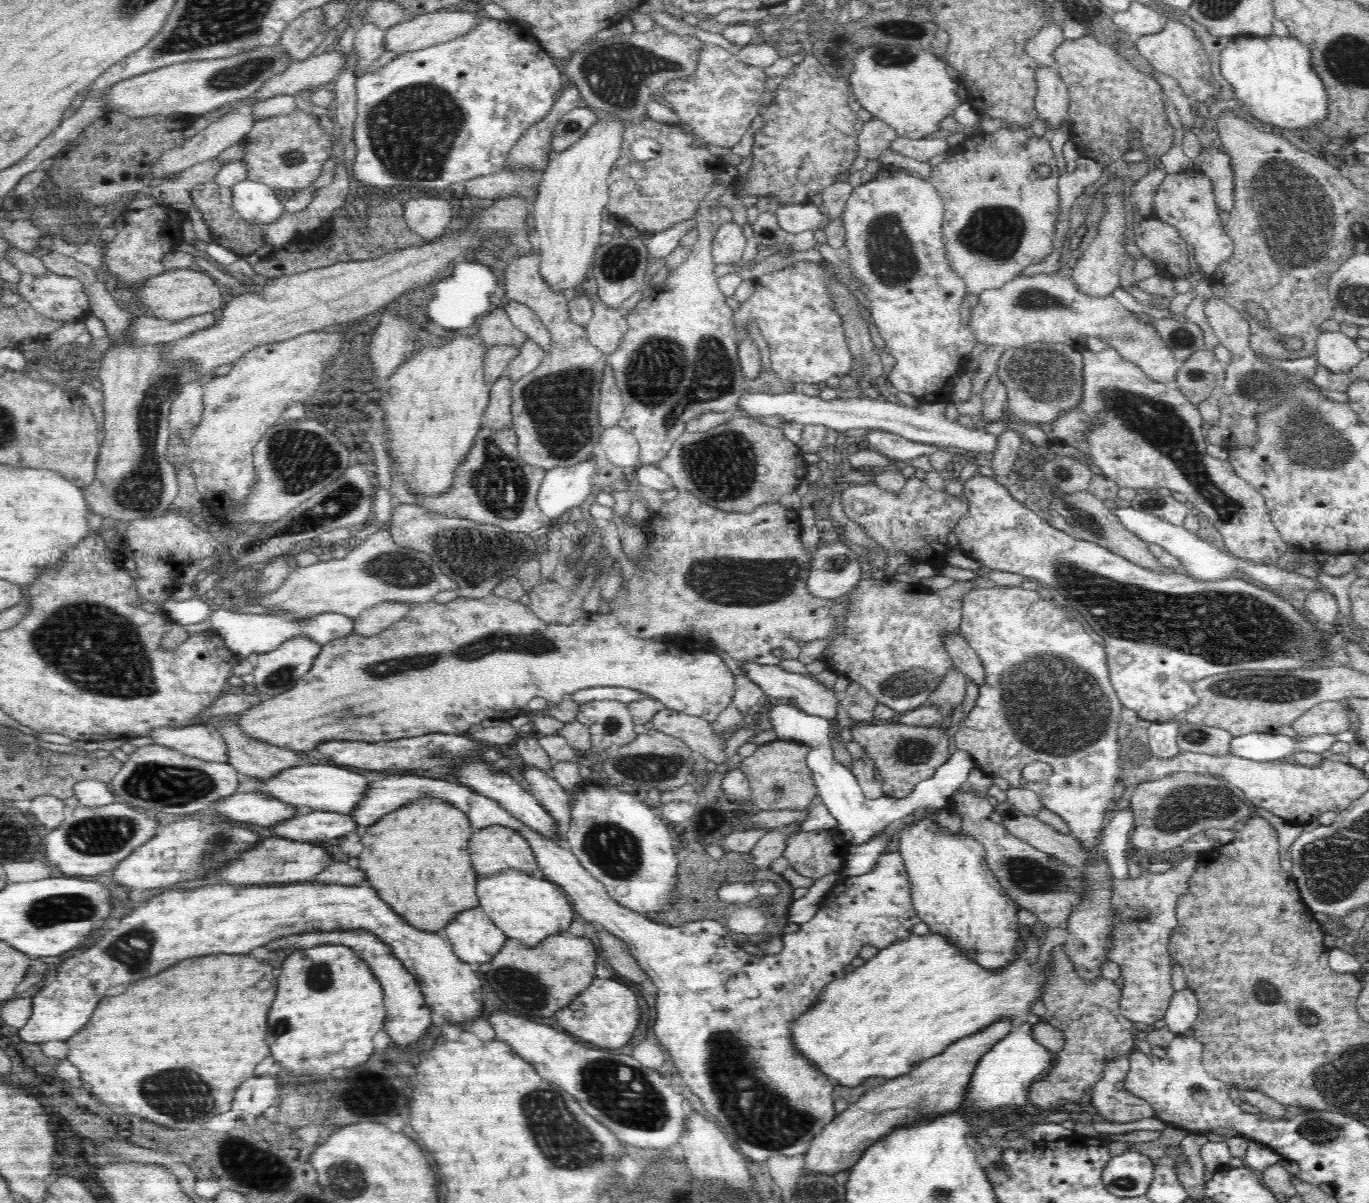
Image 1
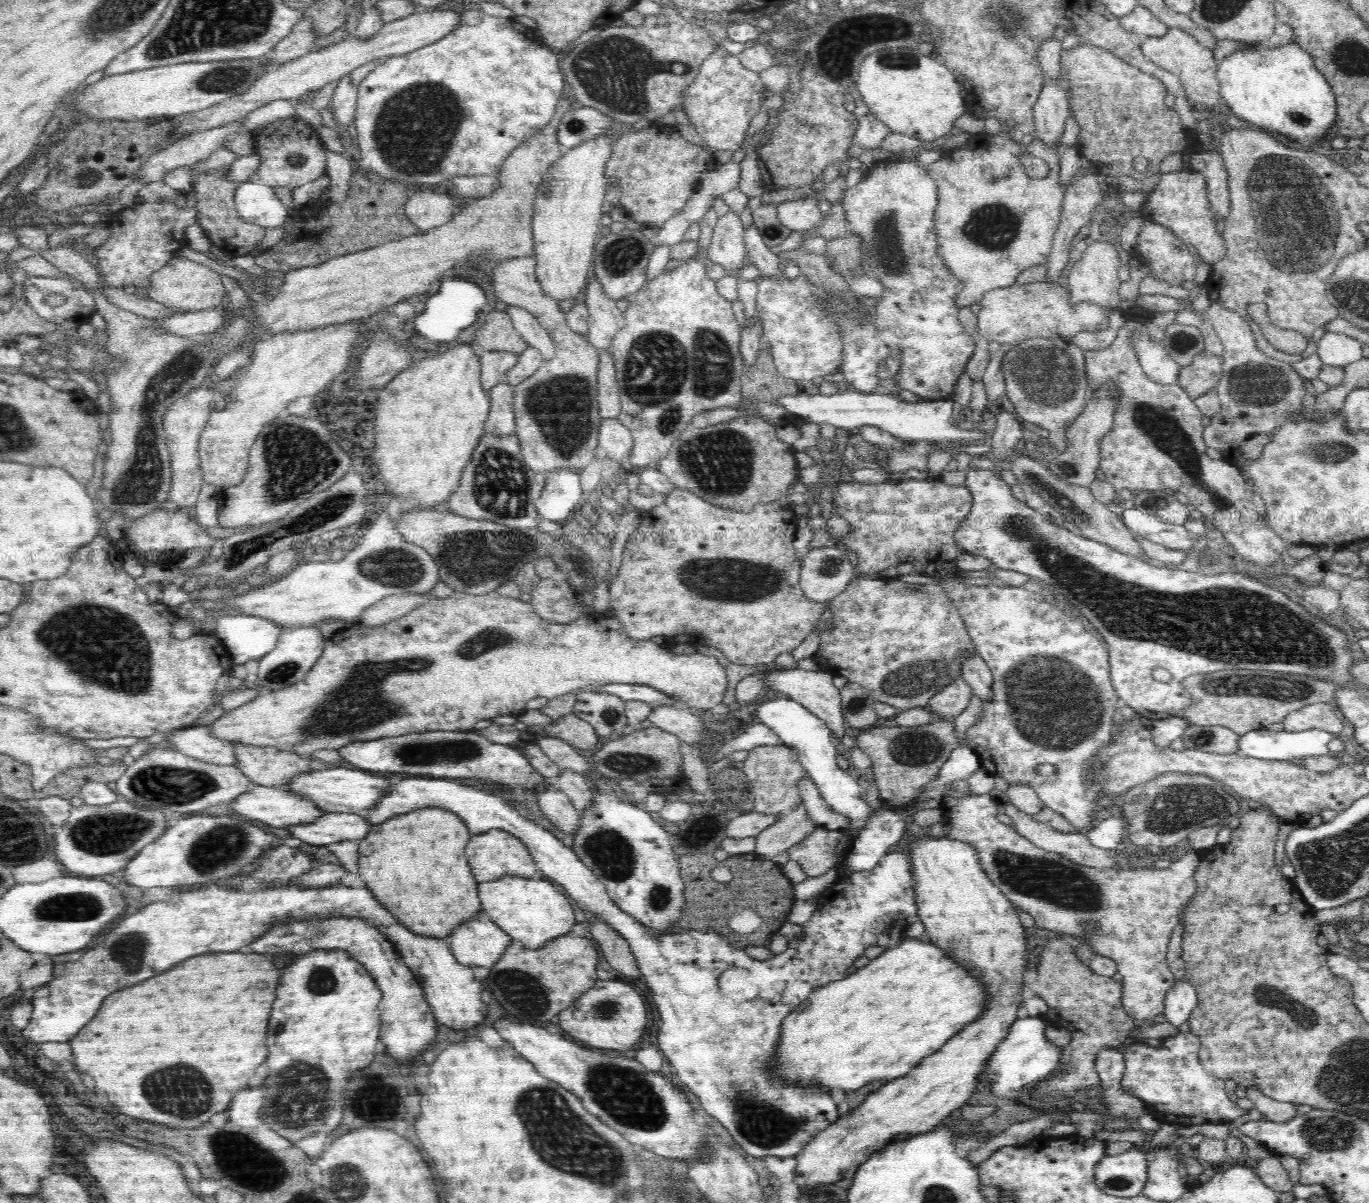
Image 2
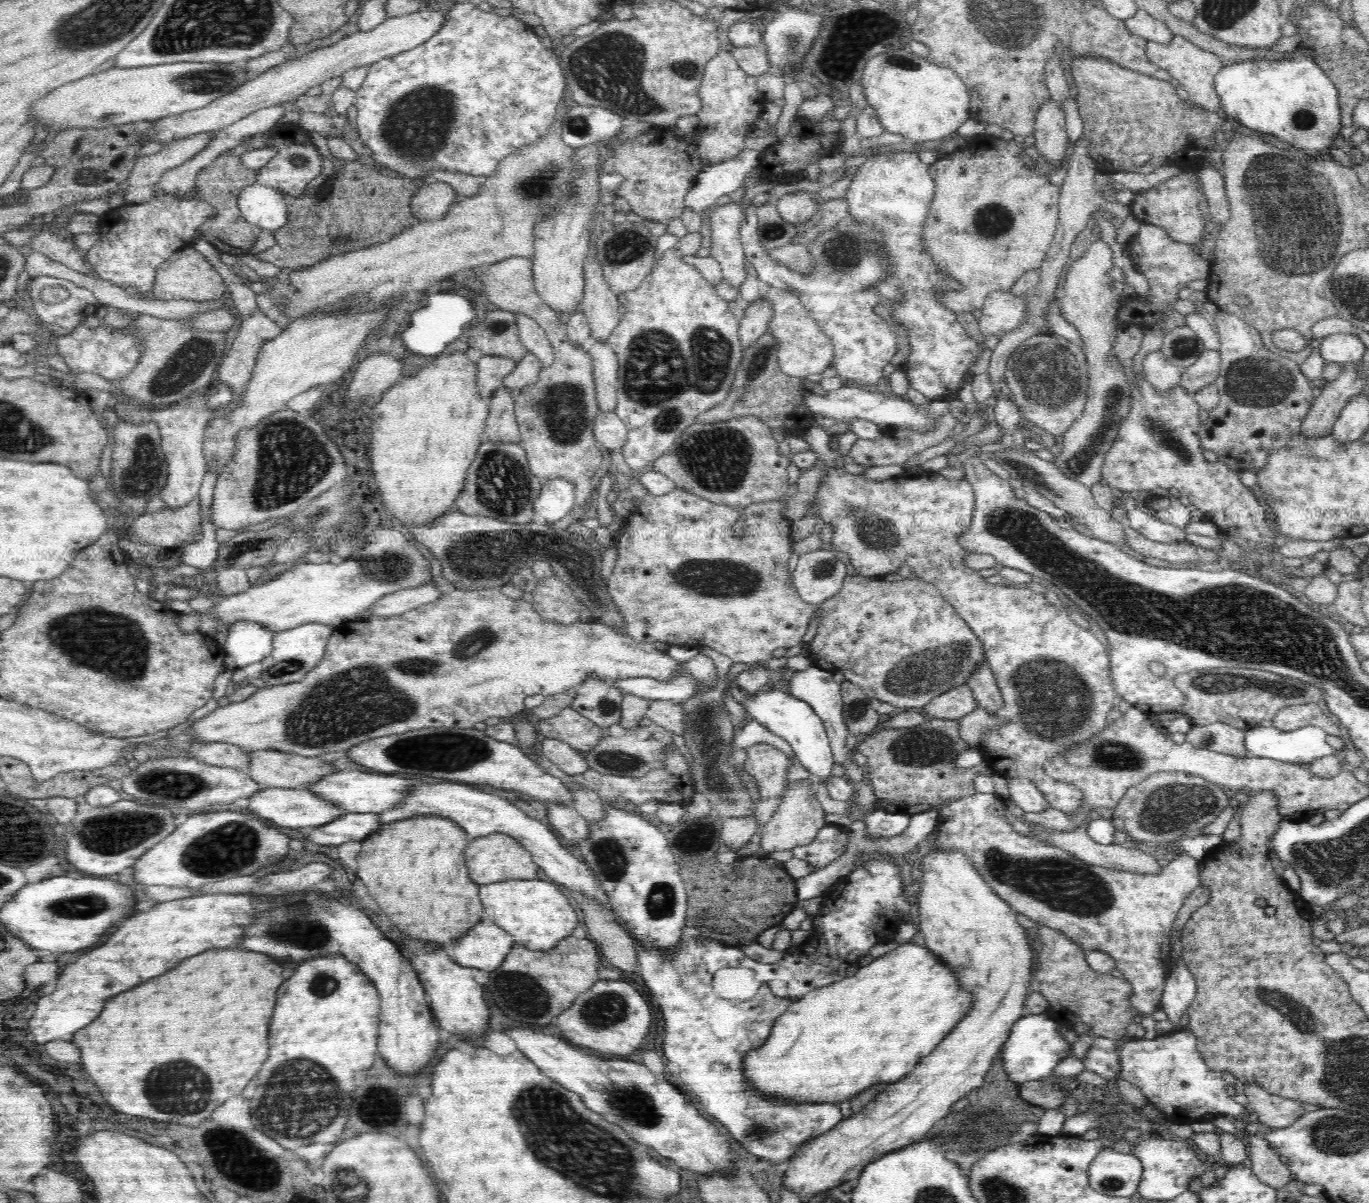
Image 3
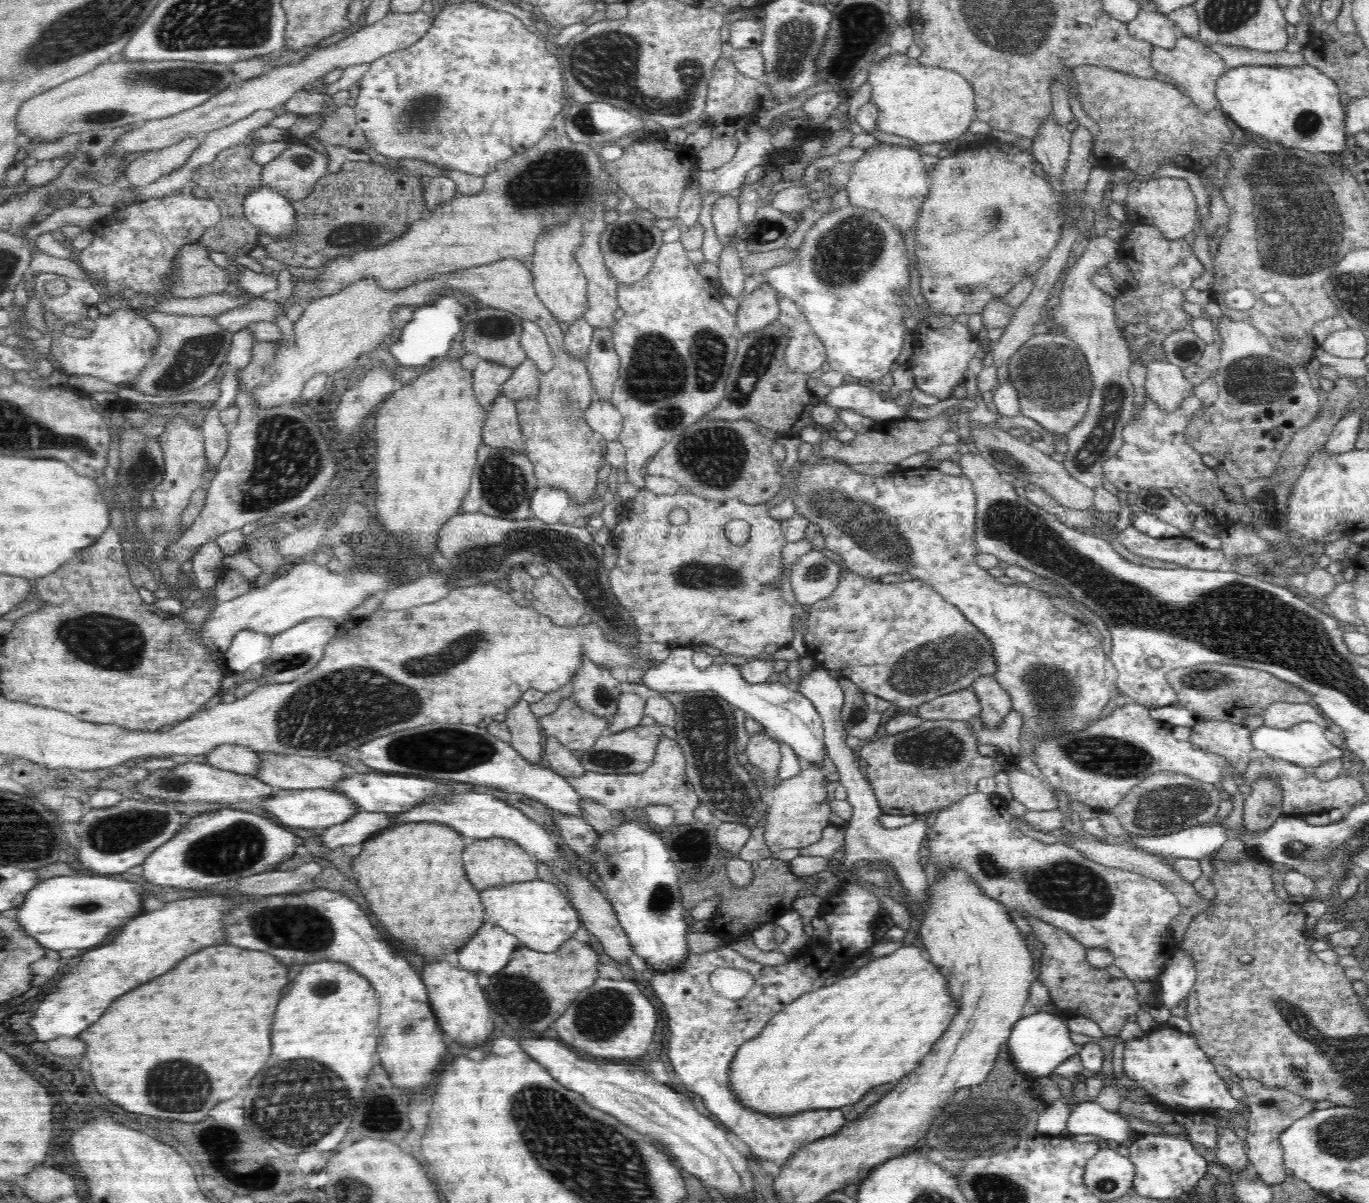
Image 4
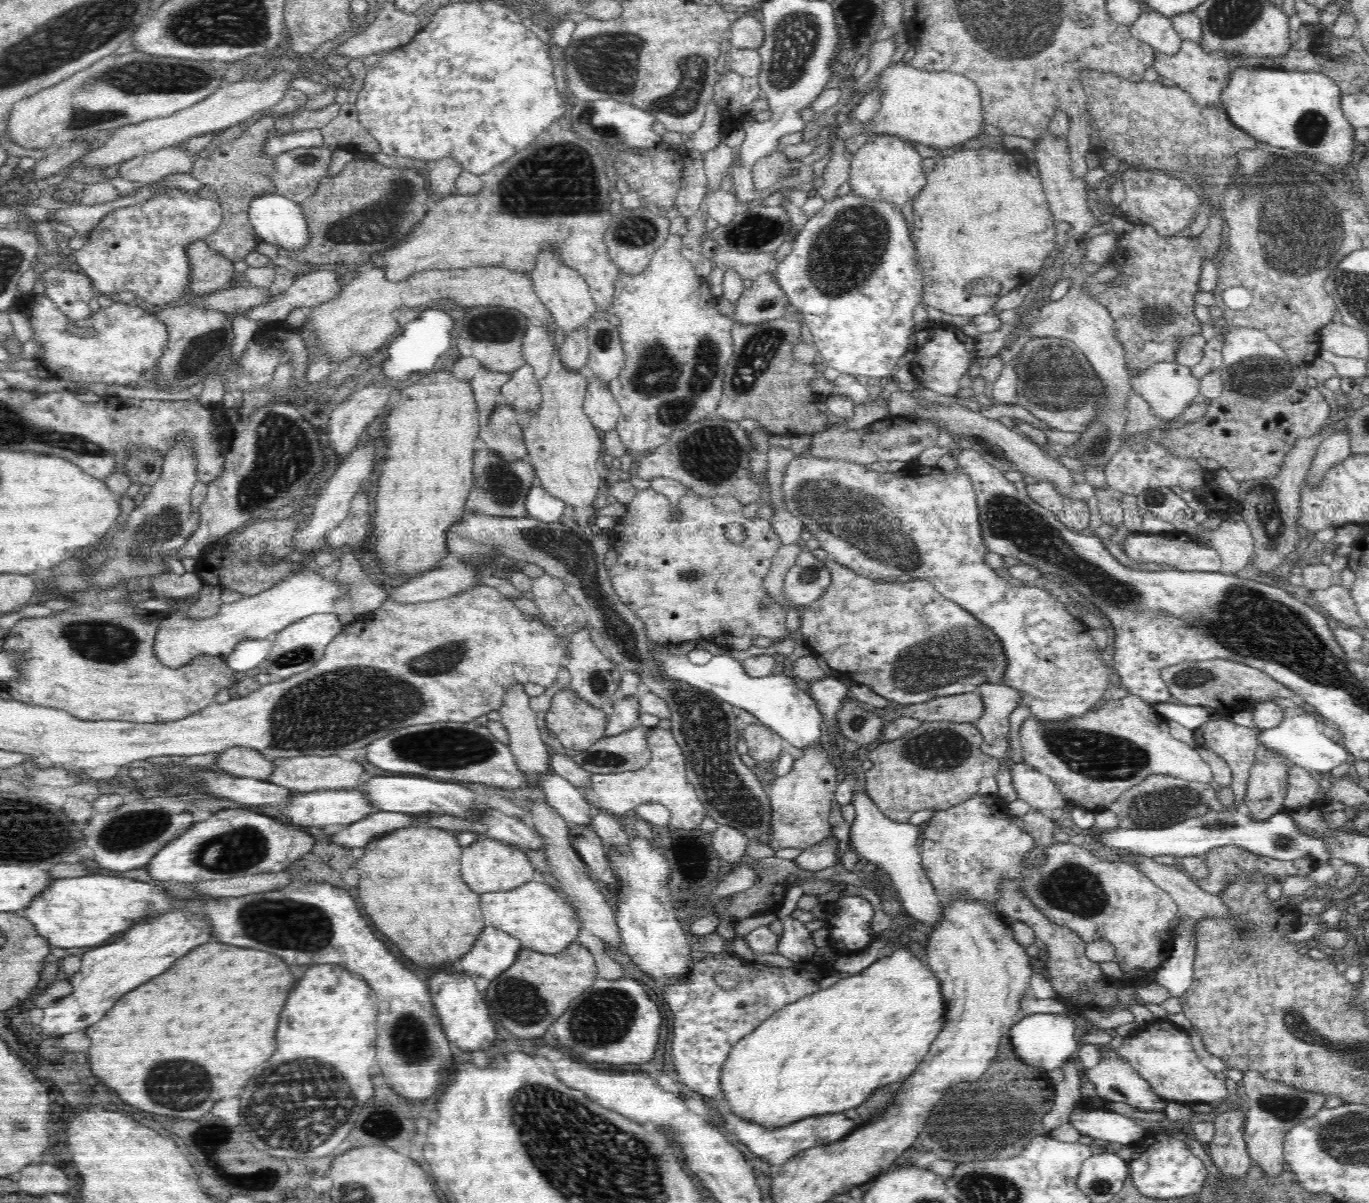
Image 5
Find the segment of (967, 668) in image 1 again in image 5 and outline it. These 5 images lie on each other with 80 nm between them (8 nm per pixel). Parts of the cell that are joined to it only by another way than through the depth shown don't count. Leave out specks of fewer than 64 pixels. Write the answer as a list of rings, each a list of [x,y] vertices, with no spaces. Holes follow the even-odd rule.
[[[982,684],[978,689],[984,702],[984,710],[982,716],[976,721],[978,730],[982,733],[983,742],[980,745],[980,751],[996,758],[1001,764],[1001,770],[994,776],[998,783],[996,794],[1004,801],[1012,802],[1017,798],[1016,791],[1011,783],[1010,766],[1014,763],[1009,758],[1008,752],[1008,731],[1010,730],[1009,717],[1014,708],[1020,704],[1020,693],[1014,688],[1010,688],[1004,684]]]

